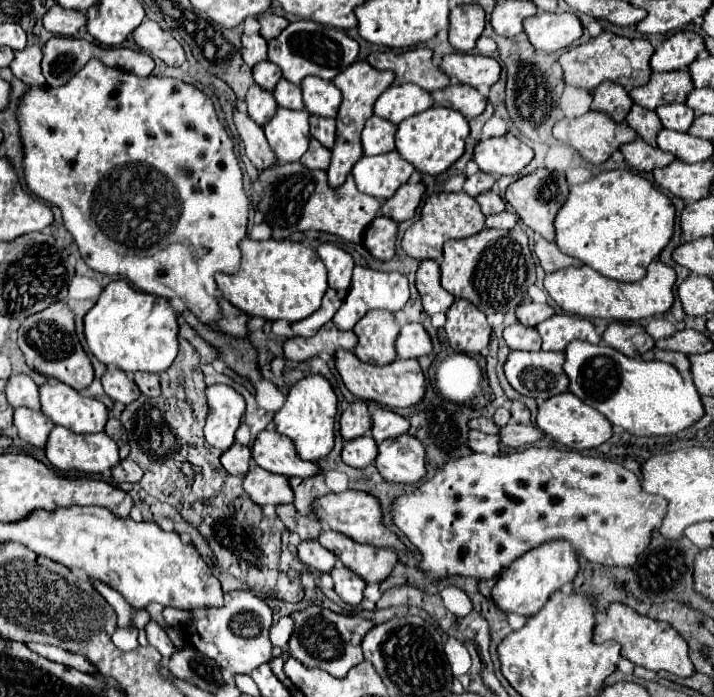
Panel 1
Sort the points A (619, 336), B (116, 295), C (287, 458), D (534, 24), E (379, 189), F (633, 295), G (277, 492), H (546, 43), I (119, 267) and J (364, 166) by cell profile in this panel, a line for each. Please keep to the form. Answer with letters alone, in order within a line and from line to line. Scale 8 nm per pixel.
A
B
C
D H
E J
F
G
I

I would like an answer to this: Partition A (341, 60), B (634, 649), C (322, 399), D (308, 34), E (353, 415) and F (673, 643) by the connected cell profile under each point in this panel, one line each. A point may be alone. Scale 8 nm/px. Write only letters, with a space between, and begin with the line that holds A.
A D
B F
C
E

